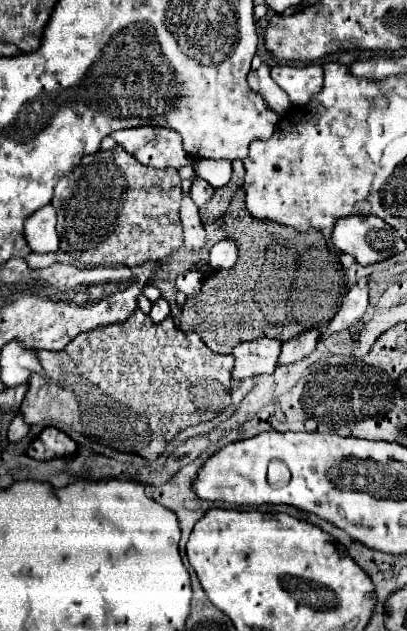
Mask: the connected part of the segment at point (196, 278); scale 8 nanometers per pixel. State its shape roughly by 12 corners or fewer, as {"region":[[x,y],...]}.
{"region":[[189,270],[177,278],[177,290],[187,296],[203,286],[203,272]]}

